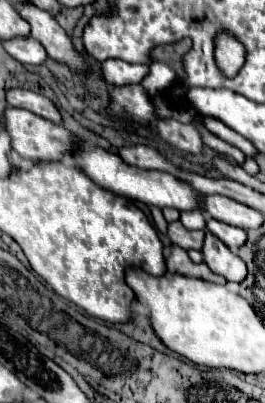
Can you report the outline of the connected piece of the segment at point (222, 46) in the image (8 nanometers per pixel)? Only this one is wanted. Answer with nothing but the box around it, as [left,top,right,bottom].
[216,34,245,76]

